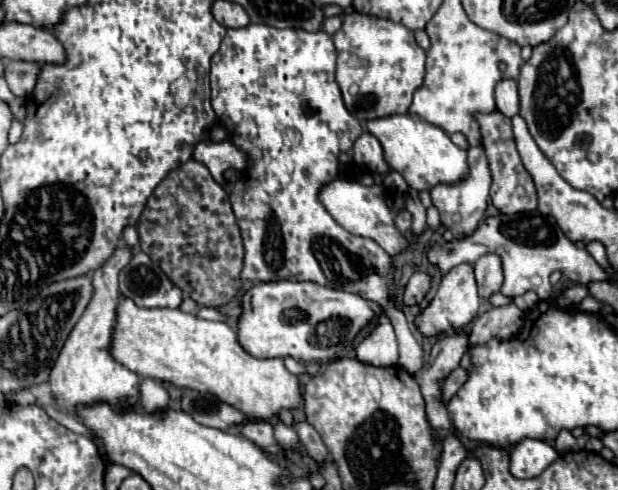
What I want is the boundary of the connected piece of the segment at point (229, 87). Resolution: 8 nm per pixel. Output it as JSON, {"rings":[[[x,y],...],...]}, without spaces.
{"rings":[[[251,24],[251,26],[245,26],[245,28],[235,28],[235,30],[227,30],[225,34],[225,40],[221,42],[221,48],[217,50],[217,54],[213,56],[211,60],[211,104],[213,104],[213,110],[219,118],[219,122],[225,126],[229,138],[233,144],[237,144],[241,150],[245,150],[249,154],[249,158],[253,158],[253,172],[245,172],[237,182],[225,182],[223,188],[231,200],[231,206],[233,206],[233,212],[235,212],[235,218],[237,218],[237,224],[241,228],[241,238],[243,238],[243,248],[245,248],[245,260],[243,260],[243,270],[241,270],[241,280],[251,280],[251,282],[271,282],[271,280],[299,280],[299,282],[315,282],[315,284],[321,284],[321,286],[327,286],[327,288],[337,288],[337,290],[343,290],[343,292],[353,292],[369,302],[375,302],[379,306],[385,308],[385,312],[389,314],[391,318],[391,324],[395,328],[395,334],[397,334],[397,342],[399,342],[399,364],[409,372],[409,374],[415,374],[423,362],[425,362],[425,356],[423,356],[423,348],[419,346],[419,342],[413,338],[413,334],[409,332],[407,328],[407,322],[405,322],[405,316],[403,312],[395,310],[395,306],[391,304],[389,300],[389,294],[395,296],[395,290],[397,290],[397,284],[395,284],[395,276],[393,276],[393,268],[391,268],[391,256],[379,246],[375,244],[373,240],[369,238],[359,238],[359,236],[353,236],[349,234],[347,230],[343,230],[333,218],[331,214],[323,208],[323,204],[319,202],[317,194],[321,190],[323,184],[339,178],[339,154],[343,152],[343,148],[351,148],[353,142],[361,136],[363,128],[359,124],[357,118],[353,118],[349,114],[349,110],[345,108],[343,104],[343,98],[341,98],[341,90],[339,90],[339,84],[335,82],[335,46],[333,46],[333,40],[327,32],[303,32],[303,30],[293,30],[293,28],[285,28],[285,30],[279,30],[279,28],[271,28],[271,26],[265,26],[265,24]]]}

